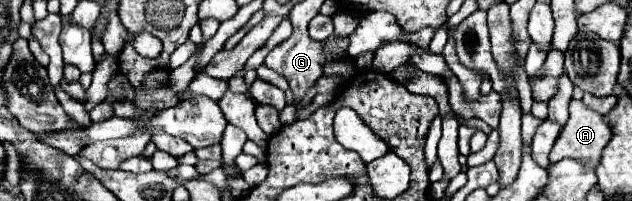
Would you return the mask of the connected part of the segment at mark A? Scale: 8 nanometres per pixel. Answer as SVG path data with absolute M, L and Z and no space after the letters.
M571 100L569 122L561 130L551 150L551 164L563 158L579 158L587 162L599 162L603 148L609 144L613 128L605 122L605 116L587 108L583 100Z

